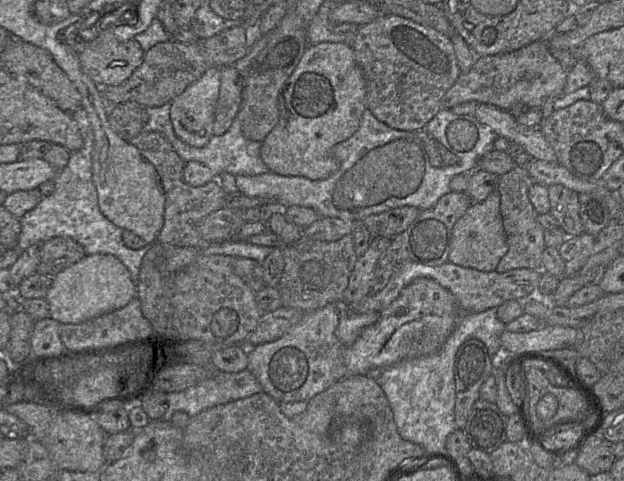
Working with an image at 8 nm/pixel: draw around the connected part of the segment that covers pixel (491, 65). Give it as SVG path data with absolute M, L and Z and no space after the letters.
M545 40L532 42L518 50L493 56L477 57L471 70L461 73L441 101L441 109L476 101L510 111L517 103L541 108L549 97L557 98L564 93L567 70L551 54Z

